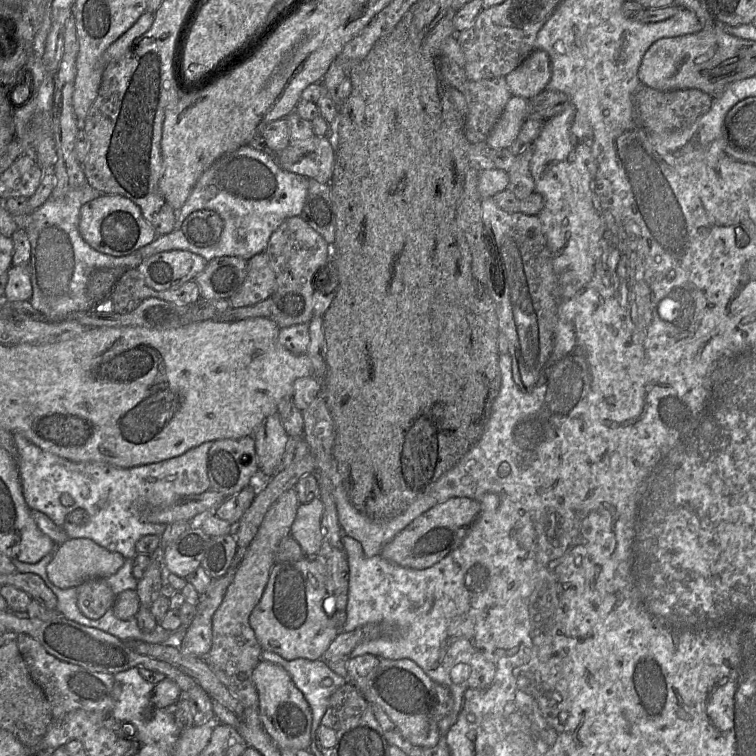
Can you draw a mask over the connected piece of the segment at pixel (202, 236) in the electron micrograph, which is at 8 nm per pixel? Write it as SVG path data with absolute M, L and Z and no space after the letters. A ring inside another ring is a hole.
M198 210L191 213L180 226L187 241L196 247L215 245L223 230L223 220L212 210Z

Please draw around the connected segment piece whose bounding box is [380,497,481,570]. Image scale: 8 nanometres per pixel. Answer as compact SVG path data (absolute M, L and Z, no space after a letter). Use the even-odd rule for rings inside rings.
M453 497L439 503L414 519L382 548L380 556L406 568L426 569L455 550L465 538L481 512L478 501L467 497Z

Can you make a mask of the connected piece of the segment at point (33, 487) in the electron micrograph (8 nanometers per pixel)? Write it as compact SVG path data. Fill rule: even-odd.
M21 433L13 434L23 494L30 509L48 516L65 530L70 539L89 538L111 552L120 553L125 559L136 556L135 545L141 537L160 537L166 528L164 524L141 521L139 507L170 506L182 497L201 494L211 488L207 459L214 441L205 442L180 456L161 462L118 468L98 462L74 462L43 450ZM64 493L71 496L71 505L61 503L60 497ZM77 508L87 513L87 520L83 524L73 524L67 520L67 516Z

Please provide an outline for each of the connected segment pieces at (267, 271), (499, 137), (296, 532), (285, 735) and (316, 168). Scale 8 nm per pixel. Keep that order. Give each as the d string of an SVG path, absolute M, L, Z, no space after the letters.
M266 252L249 259L243 284L229 298L231 307L254 305L269 298L276 287L276 277Z
M512 96L507 102L499 120L486 137L486 143L493 149L509 148L516 141L528 117L529 100Z
M319 496L309 503L300 503L291 525L290 535L308 557L316 557L323 542L323 511L324 504Z
M260 660L252 677L259 697L260 720L274 743L279 748L309 750L312 712L302 692L294 685L288 672L278 664Z
M313 135L273 153L278 164L285 170L330 184L335 163L335 151L327 137Z

